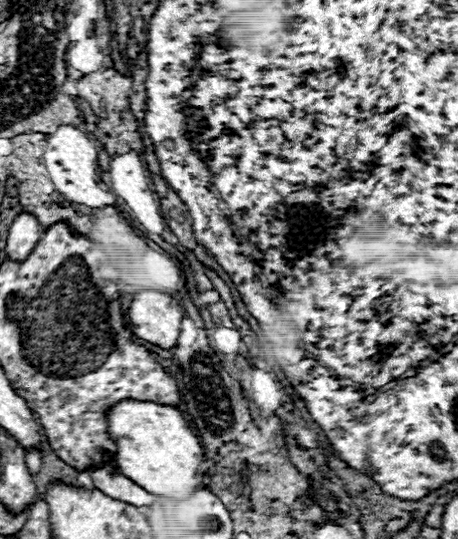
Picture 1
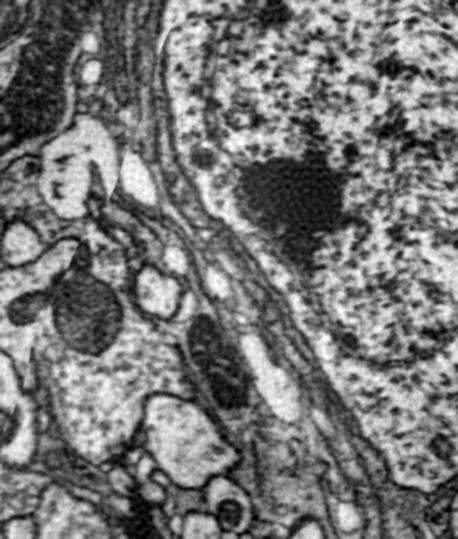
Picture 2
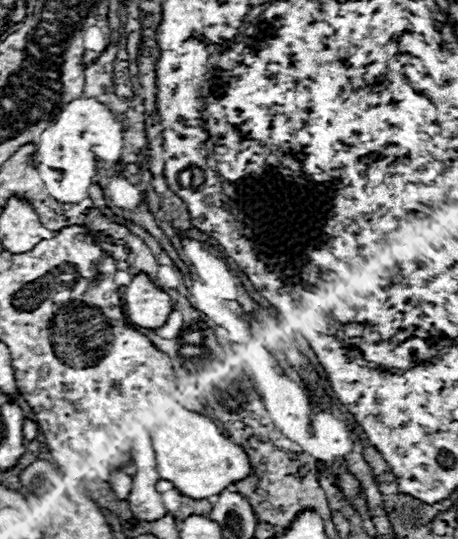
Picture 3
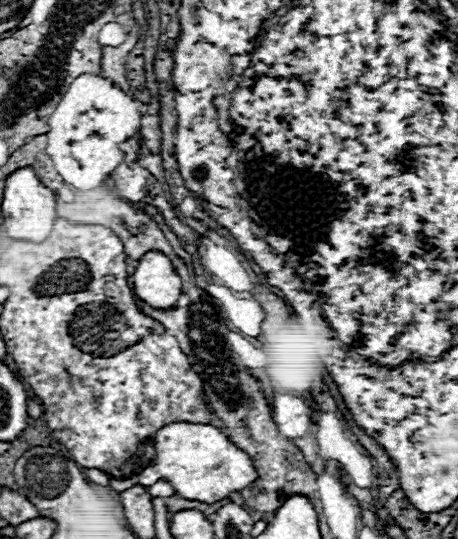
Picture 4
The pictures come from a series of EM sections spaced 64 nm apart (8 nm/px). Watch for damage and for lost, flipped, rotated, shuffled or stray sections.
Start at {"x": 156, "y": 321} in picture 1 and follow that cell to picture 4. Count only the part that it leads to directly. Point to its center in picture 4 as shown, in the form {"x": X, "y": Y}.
{"x": 157, "y": 283}

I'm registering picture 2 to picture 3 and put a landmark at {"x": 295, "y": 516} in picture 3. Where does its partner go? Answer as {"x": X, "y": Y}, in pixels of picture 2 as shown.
{"x": 293, "y": 507}

